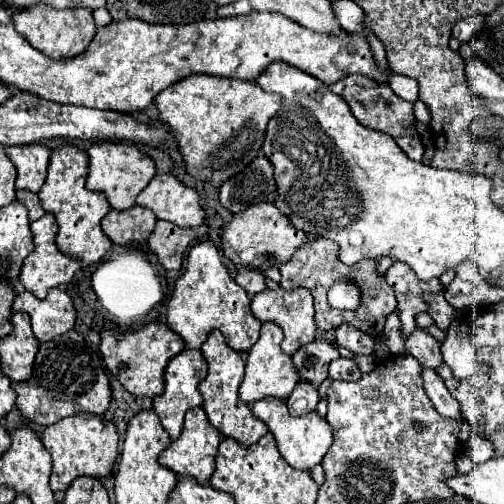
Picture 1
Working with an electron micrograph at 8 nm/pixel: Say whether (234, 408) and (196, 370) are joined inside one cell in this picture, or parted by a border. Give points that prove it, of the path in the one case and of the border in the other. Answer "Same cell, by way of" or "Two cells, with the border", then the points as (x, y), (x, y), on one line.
Two cells, with the border (201, 350), (208, 366), (206, 377), (198, 385), (198, 389), (203, 397), (202, 406)

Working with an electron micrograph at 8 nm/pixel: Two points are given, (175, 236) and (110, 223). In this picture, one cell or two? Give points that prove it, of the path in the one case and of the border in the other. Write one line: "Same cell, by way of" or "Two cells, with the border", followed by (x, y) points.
Two cells, with the border (147, 242), (148, 237), (150, 237), (150, 233), (152, 233), (152, 231), (154, 230), (157, 220)

